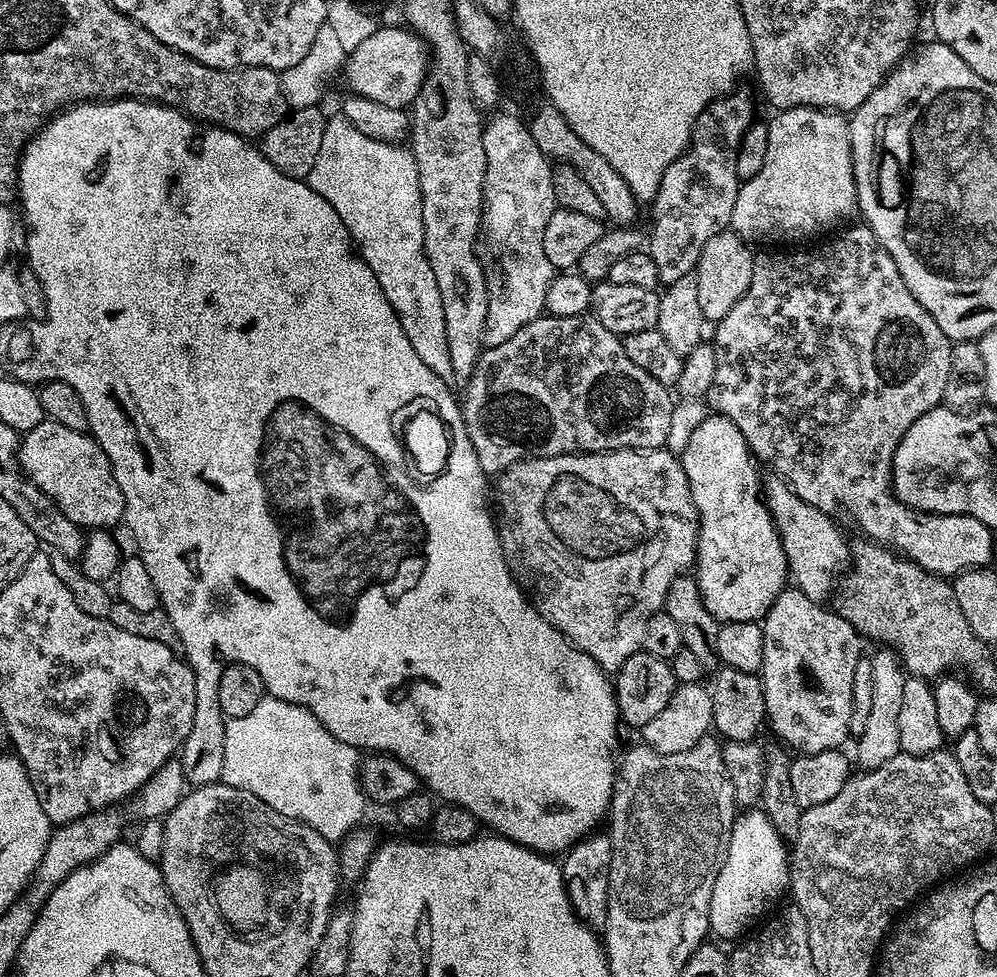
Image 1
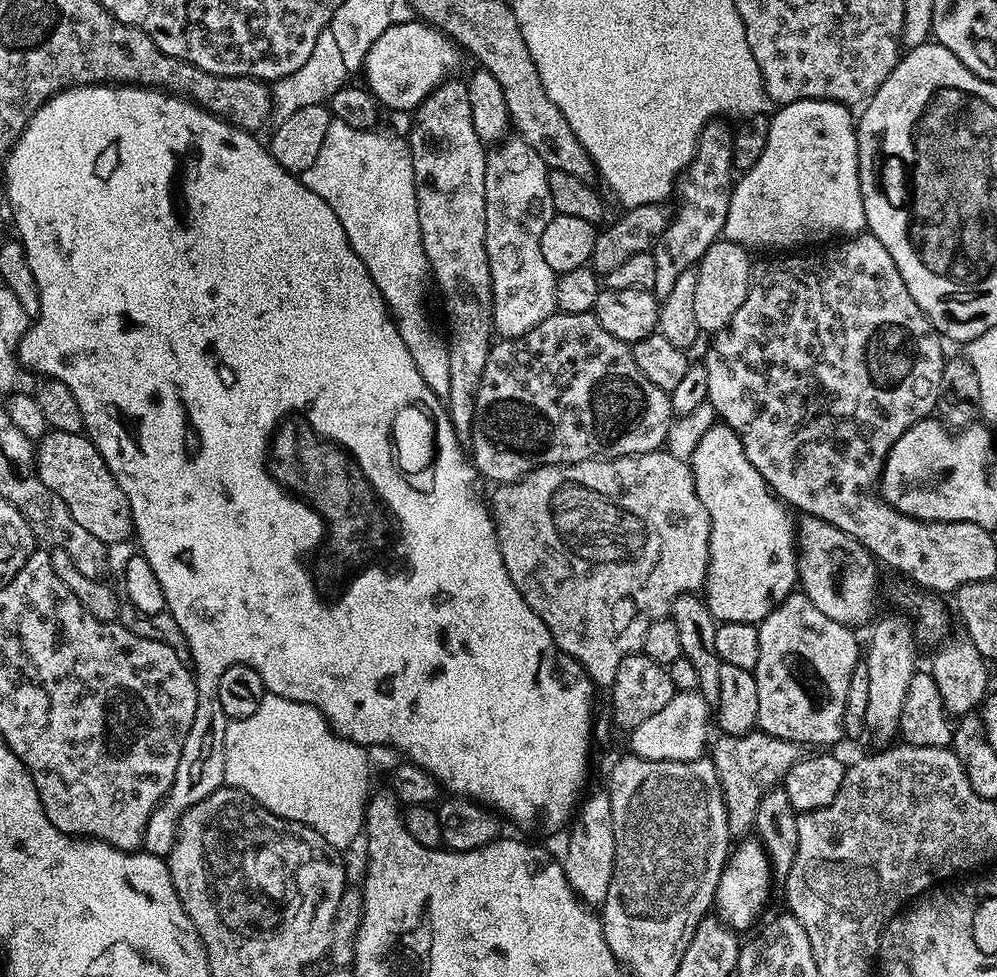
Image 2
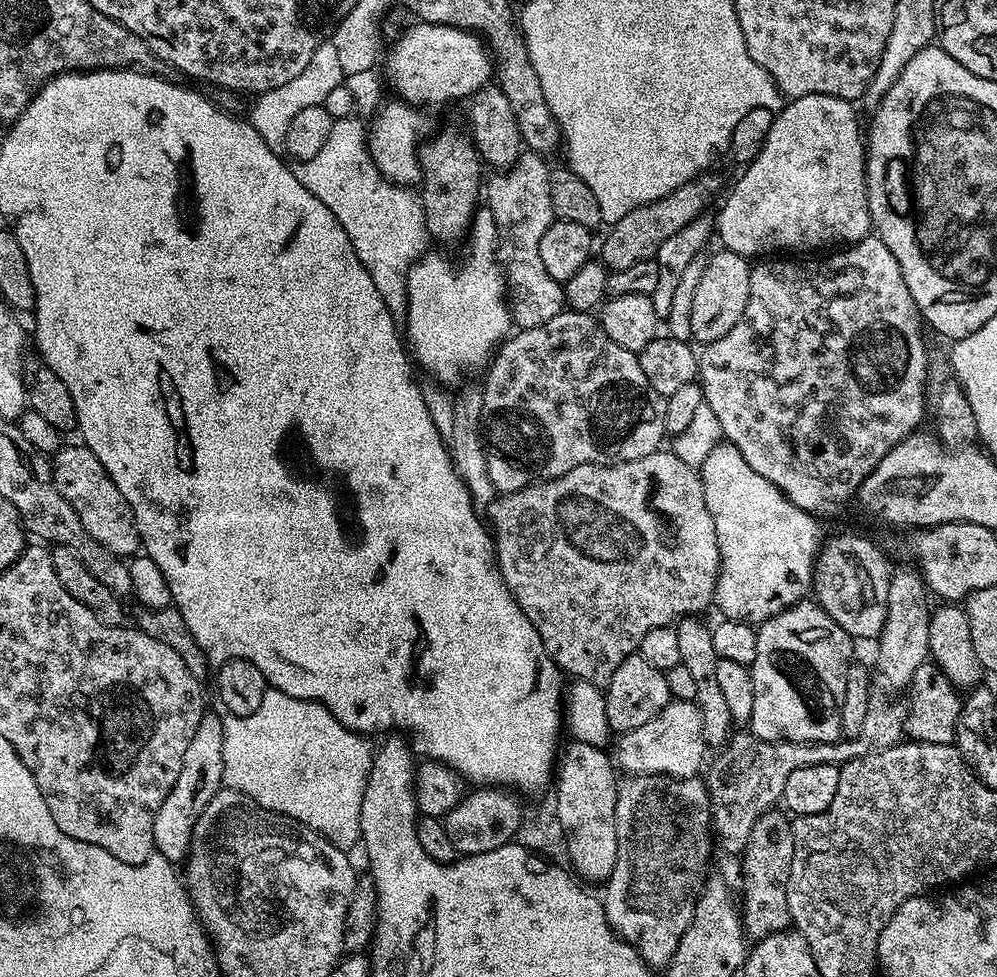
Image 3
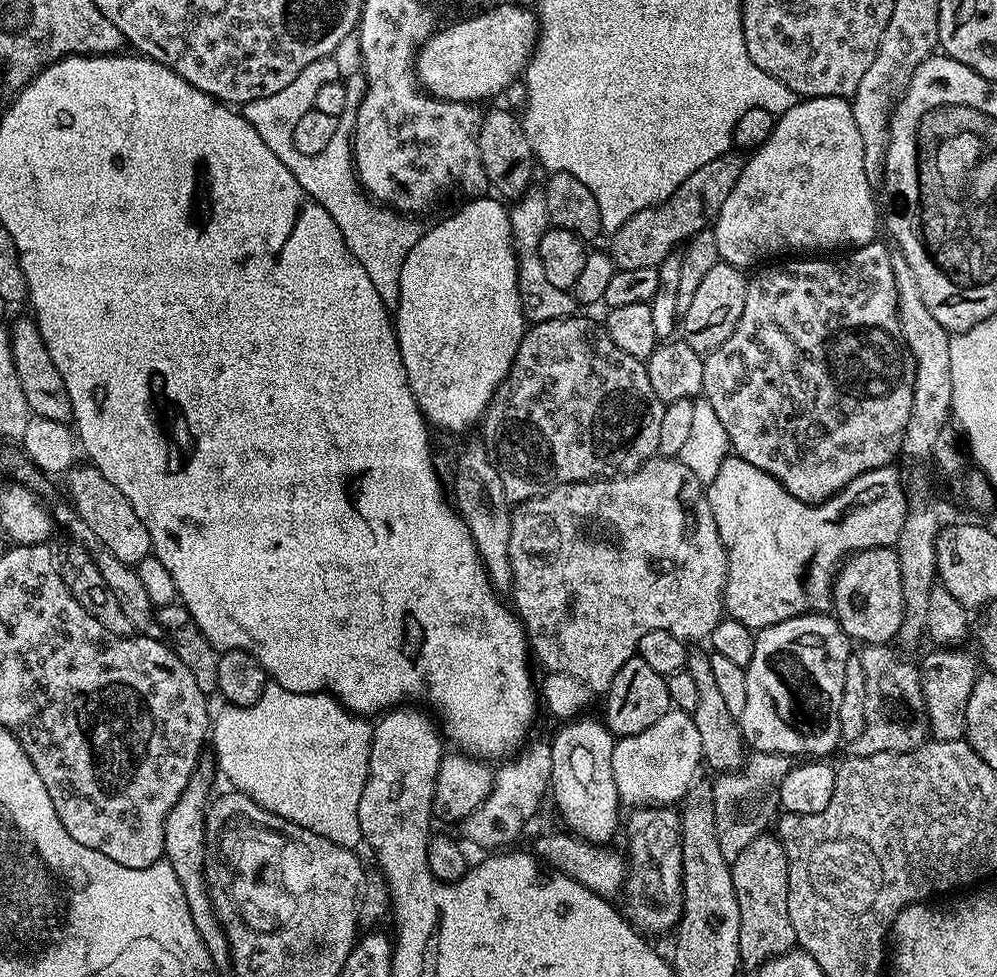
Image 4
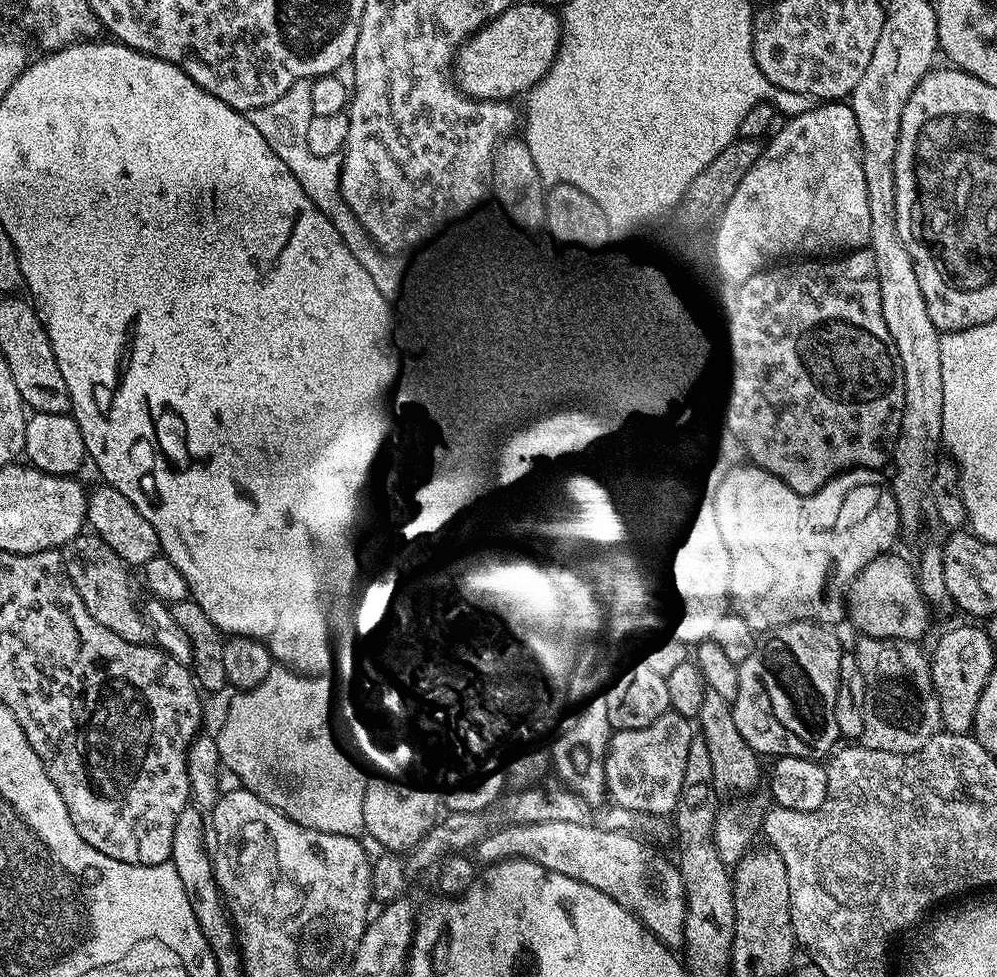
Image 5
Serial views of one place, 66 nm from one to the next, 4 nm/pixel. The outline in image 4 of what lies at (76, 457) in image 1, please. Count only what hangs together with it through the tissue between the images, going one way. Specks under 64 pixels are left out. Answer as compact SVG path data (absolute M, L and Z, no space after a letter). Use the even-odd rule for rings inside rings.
M84 462L81 468L73 466L67 469L66 476L69 496L67 499L82 518L82 522L86 522L90 530L94 530L94 534L106 546L106 550L114 554L114 558L133 566L141 564L150 555L152 543L142 518L134 514L134 506L130 506L126 494L122 494L122 490L118 490L114 482L110 482L88 462Z

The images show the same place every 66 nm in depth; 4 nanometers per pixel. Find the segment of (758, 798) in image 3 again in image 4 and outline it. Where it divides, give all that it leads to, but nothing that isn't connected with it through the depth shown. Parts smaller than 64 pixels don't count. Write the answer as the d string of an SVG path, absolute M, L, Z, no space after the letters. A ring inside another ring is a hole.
M870 644L859 653L866 674L866 730L862 738L851 741L851 755L909 752L929 739L920 669L915 663L899 660L890 649L888 644ZM753 751L736 771L717 775L716 781L711 781L718 846L722 846L722 854L729 862L738 858L754 838L769 831L768 819L772 815L775 817L780 808L782 778L786 778L793 766L793 757L777 752Z

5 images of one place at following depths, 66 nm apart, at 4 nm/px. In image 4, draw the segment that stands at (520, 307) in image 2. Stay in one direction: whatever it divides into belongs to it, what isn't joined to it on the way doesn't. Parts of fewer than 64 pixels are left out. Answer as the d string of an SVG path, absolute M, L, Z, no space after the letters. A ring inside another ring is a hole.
M528 190L511 205L512 246L516 250L516 273L520 287L520 301L524 307L524 315L532 324L541 324L544 320L557 320L563 316L573 315L574 296L571 291L558 290L546 279L546 270L542 270L542 258L537 246L542 242L542 234L549 228L550 221L543 191Z

